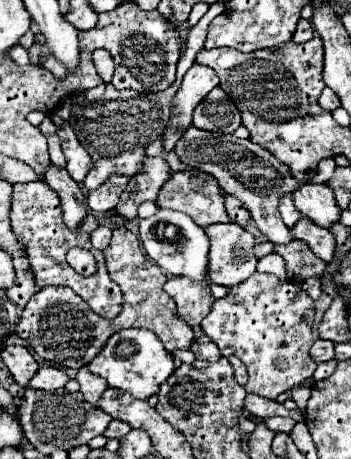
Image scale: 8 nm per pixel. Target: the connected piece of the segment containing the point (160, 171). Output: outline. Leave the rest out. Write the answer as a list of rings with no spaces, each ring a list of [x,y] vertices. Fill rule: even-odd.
[[[145,156],[143,170],[129,180],[117,204],[117,212],[127,220],[135,220],[137,208],[147,200],[155,200],[161,186],[169,180],[169,176],[171,176],[171,168],[163,156]]]

